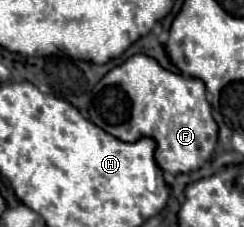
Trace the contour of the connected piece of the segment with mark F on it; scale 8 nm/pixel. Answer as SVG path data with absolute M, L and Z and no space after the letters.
M147 55L129 57L93 87L89 119L109 135L127 143L141 137L155 139L155 159L163 171L173 175L203 167L217 145L219 127L205 97L205 83L167 71Z

